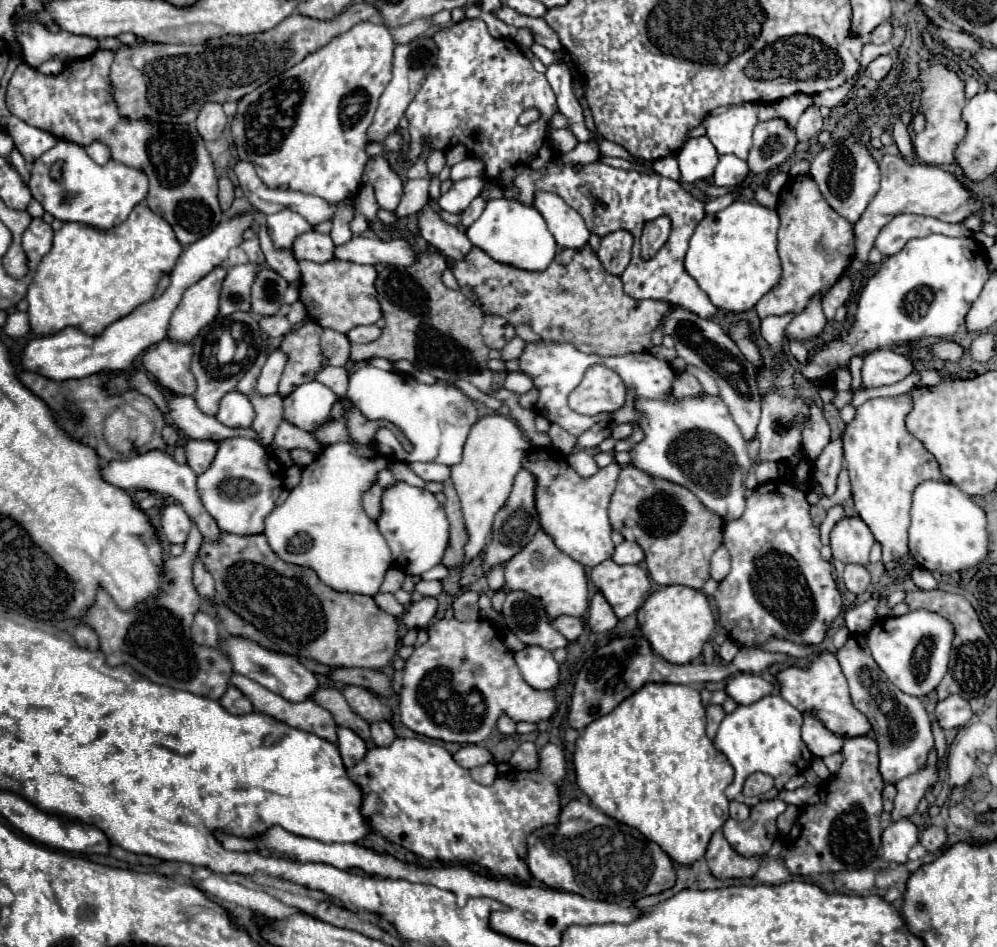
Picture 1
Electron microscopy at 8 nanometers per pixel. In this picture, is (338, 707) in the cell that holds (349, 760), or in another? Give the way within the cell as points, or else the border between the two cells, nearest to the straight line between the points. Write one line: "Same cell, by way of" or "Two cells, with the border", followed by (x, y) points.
Two cells, with the border (337, 727), (343, 726), (346, 728), (350, 728), (350, 730), (356, 732), (358, 736), (361, 736), (366, 742), (368, 742)

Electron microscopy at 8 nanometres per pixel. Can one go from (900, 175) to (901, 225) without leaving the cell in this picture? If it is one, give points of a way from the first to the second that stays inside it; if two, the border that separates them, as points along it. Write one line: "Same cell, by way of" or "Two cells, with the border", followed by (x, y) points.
Two cells, with the border (874, 247), (878, 232), (886, 224), (889, 224), (890, 220), (894, 219), (894, 216), (917, 214), (918, 216), (929, 216), (941, 220)

